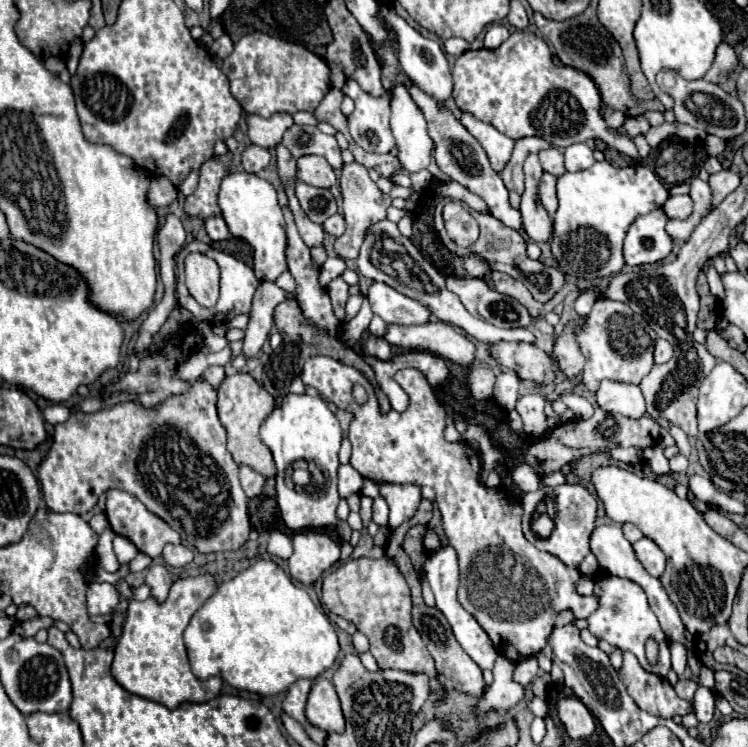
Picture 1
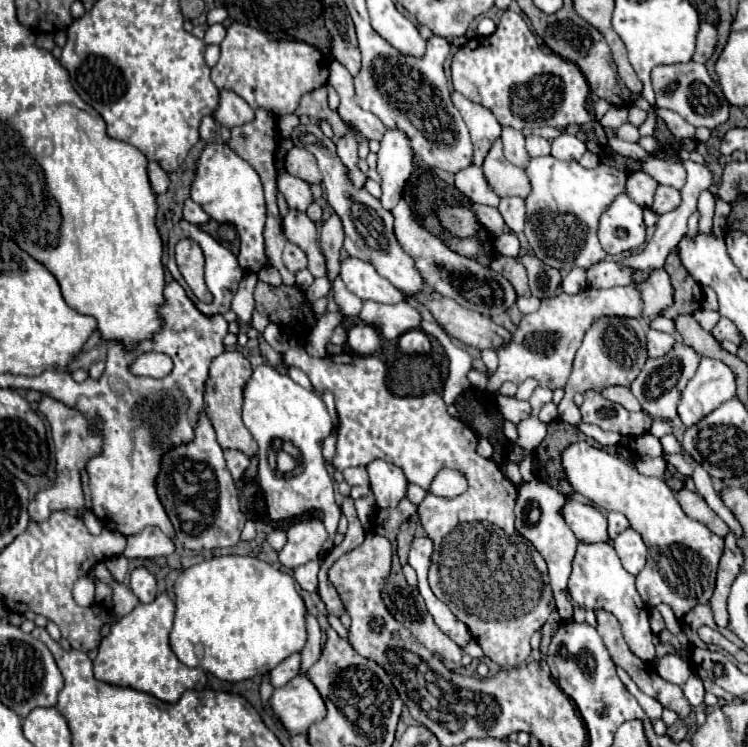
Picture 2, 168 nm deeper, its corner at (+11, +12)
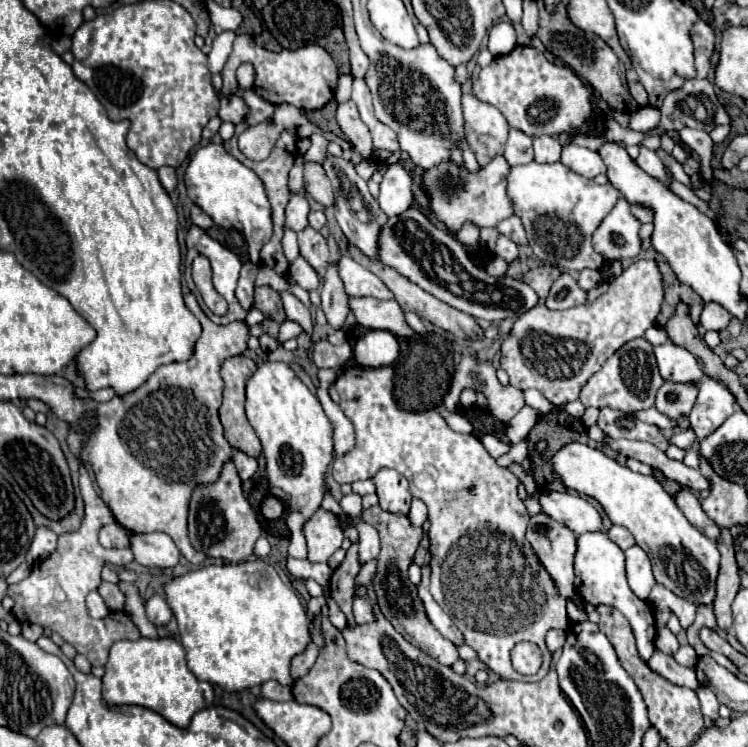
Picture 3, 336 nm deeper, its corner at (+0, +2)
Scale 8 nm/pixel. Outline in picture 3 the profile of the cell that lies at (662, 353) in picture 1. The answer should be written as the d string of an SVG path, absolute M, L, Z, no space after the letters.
M672 342L656 346L654 356L656 356L662 378L668 382L696 382L698 384L704 376L696 358L688 350Z

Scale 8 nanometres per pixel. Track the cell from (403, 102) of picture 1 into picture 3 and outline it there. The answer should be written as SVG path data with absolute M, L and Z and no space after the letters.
M388 166L384 172L384 180L380 182L378 206L386 216L398 216L406 212L412 204L412 176L400 166Z

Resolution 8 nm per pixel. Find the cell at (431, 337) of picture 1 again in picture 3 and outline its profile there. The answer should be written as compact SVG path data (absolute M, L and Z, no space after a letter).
M348 298L348 308L356 316L358 324L372 330L388 330L396 336L410 338L414 330L404 322L404 312L396 300L378 300L378 298Z

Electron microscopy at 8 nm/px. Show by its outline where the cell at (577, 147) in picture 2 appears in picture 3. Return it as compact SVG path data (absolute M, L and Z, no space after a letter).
M568 144L562 148L560 162L584 178L594 178L598 174L606 174L606 166L604 166L600 154L592 152L588 148L576 146L576 144Z

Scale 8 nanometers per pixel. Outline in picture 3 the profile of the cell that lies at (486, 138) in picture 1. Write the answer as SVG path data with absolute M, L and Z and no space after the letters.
M472 94L462 96L464 132L480 166L504 152L508 138L508 122L492 104L480 102Z

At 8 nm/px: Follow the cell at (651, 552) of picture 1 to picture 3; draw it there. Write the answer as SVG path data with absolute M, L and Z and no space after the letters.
M632 546L624 552L626 556L626 576L628 576L628 586L630 590L640 598L646 600L652 586L656 584L652 576L652 566L646 556L646 552L640 546Z

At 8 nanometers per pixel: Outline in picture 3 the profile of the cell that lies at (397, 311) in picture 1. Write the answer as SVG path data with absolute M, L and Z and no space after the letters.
M340 256L338 274L344 282L344 290L348 296L372 296L372 298L380 298L380 300L394 298L394 294L382 284L382 280L378 276L374 276L366 268L362 268L350 256Z

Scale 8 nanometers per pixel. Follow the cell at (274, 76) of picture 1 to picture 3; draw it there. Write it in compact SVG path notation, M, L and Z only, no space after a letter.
M239 34L234 40L234 48L232 54L228 56L228 62L224 66L222 80L222 94L230 96L238 82L236 82L236 68L242 62L250 62L256 70L256 82L254 82L254 90L268 102L272 104L292 104L300 110L318 110L324 104L330 102L330 98L334 96L334 88L338 82L338 66L334 62L334 58L322 48L315 44L306 44L300 50L280 50L280 52L270 52L270 50L262 50L256 46L256 42L250 38L250 35Z

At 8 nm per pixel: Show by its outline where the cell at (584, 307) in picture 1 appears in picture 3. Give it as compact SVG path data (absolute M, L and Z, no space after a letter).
M584 268L580 272L580 278L578 278L578 284L584 288L584 290L590 290L594 286L598 286L602 282L602 276L598 270L590 270L590 268Z

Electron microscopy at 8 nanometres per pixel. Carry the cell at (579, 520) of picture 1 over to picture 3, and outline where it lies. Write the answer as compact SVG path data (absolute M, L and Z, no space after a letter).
M536 514L528 522L526 540L532 544L536 556L548 570L558 592L564 598L576 598L574 588L574 552L576 552L576 534L566 526L552 520L546 514Z

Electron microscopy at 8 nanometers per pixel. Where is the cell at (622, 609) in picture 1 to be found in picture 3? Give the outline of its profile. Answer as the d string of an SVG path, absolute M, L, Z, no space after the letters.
M588 532L578 536L578 548L574 554L574 586L578 594L584 598L584 602L598 606L598 604L608 604L618 608L626 620L630 622L638 652L644 660L650 660L654 652L654 638L656 638L656 626L654 626L654 610L648 602L636 598L636 594L628 588L626 582L626 570L624 570L624 552L608 538L606 532Z

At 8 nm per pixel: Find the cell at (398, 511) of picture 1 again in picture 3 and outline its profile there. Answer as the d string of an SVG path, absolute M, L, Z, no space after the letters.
M382 468L372 480L376 484L376 494L380 498L382 510L392 514L408 514L412 496L408 490L408 480L400 472L392 468Z

